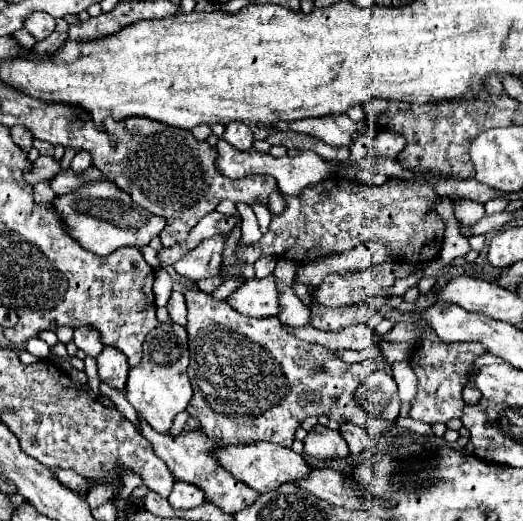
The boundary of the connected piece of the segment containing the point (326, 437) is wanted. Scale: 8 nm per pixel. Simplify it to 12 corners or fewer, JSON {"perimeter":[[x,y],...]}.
{"perimeter":[[318,425],[306,435],[304,453],[346,459],[338,431]]}

